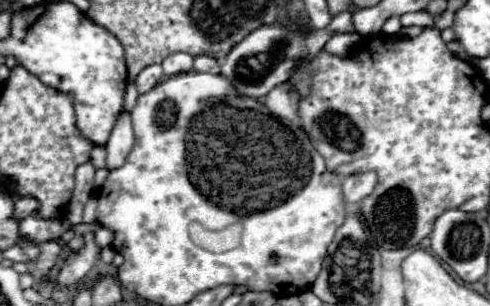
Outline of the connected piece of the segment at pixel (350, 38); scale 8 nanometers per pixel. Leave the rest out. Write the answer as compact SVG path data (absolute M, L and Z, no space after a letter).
M336 33L326 45L324 49L332 55L348 55L350 49L360 41L360 35L358 33Z

